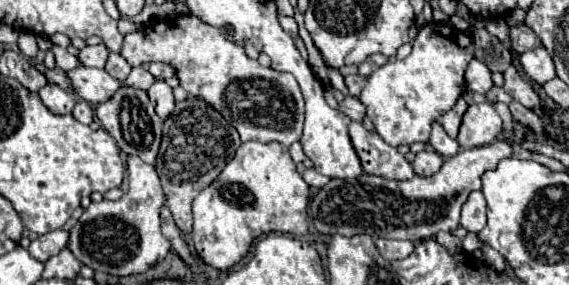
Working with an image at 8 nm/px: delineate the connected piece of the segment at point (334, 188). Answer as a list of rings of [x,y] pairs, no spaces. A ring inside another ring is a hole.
[[[496,139],[490,145],[482,147],[472,147],[472,149],[462,149],[458,155],[448,157],[442,165],[442,169],[432,175],[432,177],[418,177],[414,175],[412,179],[406,181],[390,181],[384,177],[374,177],[374,175],[360,175],[356,179],[332,179],[324,189],[318,191],[318,195],[312,199],[310,209],[312,209],[312,223],[320,233],[326,235],[356,235],[356,233],[366,233],[372,237],[386,237],[386,239],[408,239],[408,241],[422,241],[422,239],[434,239],[436,233],[440,231],[454,231],[460,223],[460,207],[466,203],[468,195],[474,189],[482,187],[480,177],[488,171],[494,169],[502,159],[508,159],[514,155],[512,151],[512,139]]]

